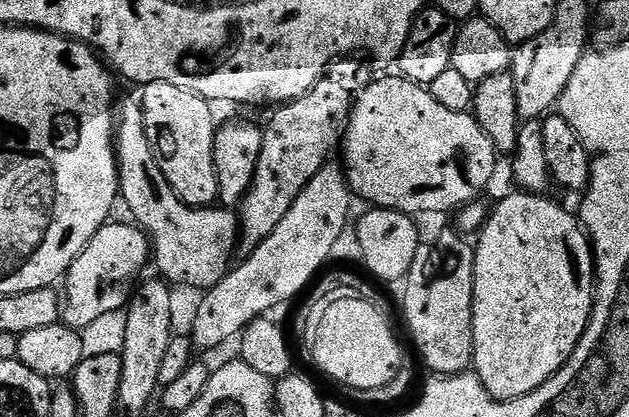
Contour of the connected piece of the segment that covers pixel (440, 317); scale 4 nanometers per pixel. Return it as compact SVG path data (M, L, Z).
M454 234L455 235L443 235L436 243L424 242L422 246L420 246L417 257L413 261L413 265L407 274L405 280L407 292L403 295L403 315L407 318L407 327L411 330L412 337L415 338L415 347L419 350L419 355L423 358L424 365L431 370L431 373L439 377L464 374L464 372L472 366L475 357L473 353L473 277L475 276L475 249L462 234Z

